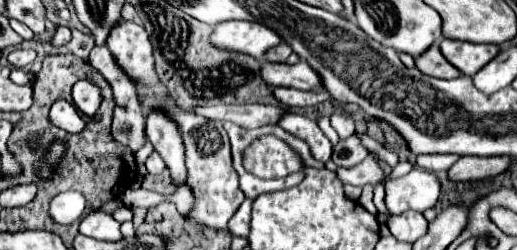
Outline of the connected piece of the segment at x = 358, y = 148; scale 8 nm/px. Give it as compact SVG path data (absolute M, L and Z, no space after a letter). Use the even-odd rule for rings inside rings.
M352 134L350 138L340 140L340 142L334 146L334 152L332 152L332 160L336 162L336 166L344 166L344 168L350 168L350 166L362 162L366 156L368 156L368 150L366 150L366 146L358 140L356 134Z

